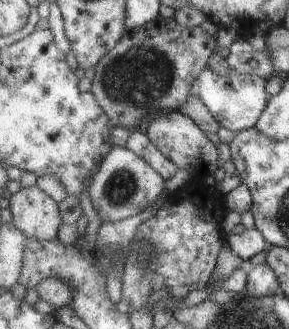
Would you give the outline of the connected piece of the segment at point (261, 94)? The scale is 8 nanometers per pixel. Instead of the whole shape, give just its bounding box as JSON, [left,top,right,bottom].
[194,67,271,133]

